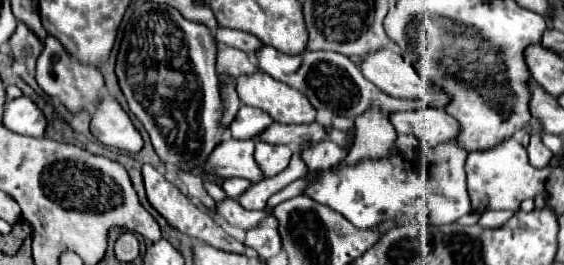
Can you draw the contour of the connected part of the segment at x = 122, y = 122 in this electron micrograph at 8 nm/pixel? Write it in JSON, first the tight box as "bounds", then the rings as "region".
{"bounds":[91,94,143,152],"region":[[[109,94],[101,98],[101,106],[91,114],[91,134],[111,148],[127,152],[139,152],[143,148],[141,134],[135,130],[129,114]]]}

